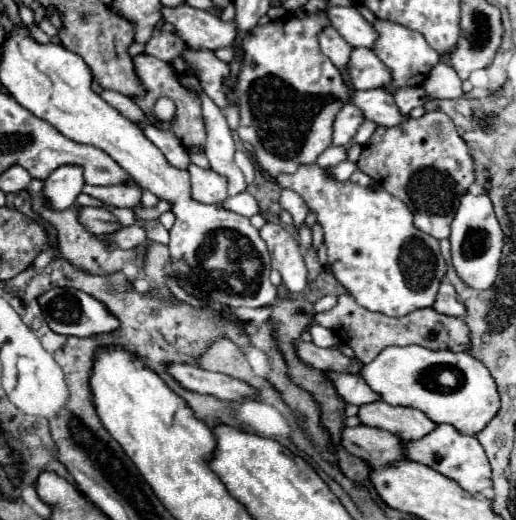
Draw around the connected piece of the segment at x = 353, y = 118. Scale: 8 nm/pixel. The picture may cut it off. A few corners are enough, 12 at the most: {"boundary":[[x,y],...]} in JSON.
{"boundary":[[356,106],[336,116],[332,144],[346,146],[364,122]]}

